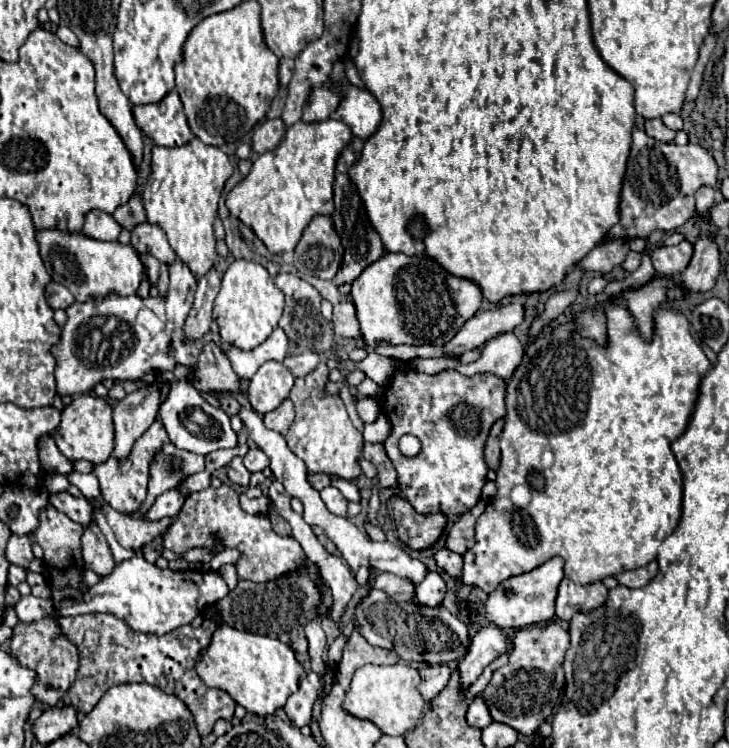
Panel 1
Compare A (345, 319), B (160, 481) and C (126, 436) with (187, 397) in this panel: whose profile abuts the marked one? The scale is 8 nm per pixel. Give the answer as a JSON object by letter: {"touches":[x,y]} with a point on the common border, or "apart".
{"A":"apart","B":{"touches":[185,449]},"C":{"touches":[157,411]}}

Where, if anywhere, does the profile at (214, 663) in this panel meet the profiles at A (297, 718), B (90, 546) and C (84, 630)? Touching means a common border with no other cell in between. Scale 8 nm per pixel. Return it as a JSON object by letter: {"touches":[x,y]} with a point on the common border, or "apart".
{"A":{"touches":[293,691]},"B":"apart","C":{"touches":[200,676]}}

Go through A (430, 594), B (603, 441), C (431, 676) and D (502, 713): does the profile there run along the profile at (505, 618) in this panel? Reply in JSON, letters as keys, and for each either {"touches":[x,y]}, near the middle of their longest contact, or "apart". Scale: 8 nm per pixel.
{"A":"apart","B":{"touches":[530,570]},"C":"apart","D":{"touches":[537,624]}}

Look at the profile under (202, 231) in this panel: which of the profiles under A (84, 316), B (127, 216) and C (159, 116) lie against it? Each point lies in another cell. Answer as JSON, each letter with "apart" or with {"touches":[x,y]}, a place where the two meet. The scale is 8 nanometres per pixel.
{"A":{"touches":[188,268]},"B":{"touches":[144,206]},"C":{"touches":[174,146]}}

